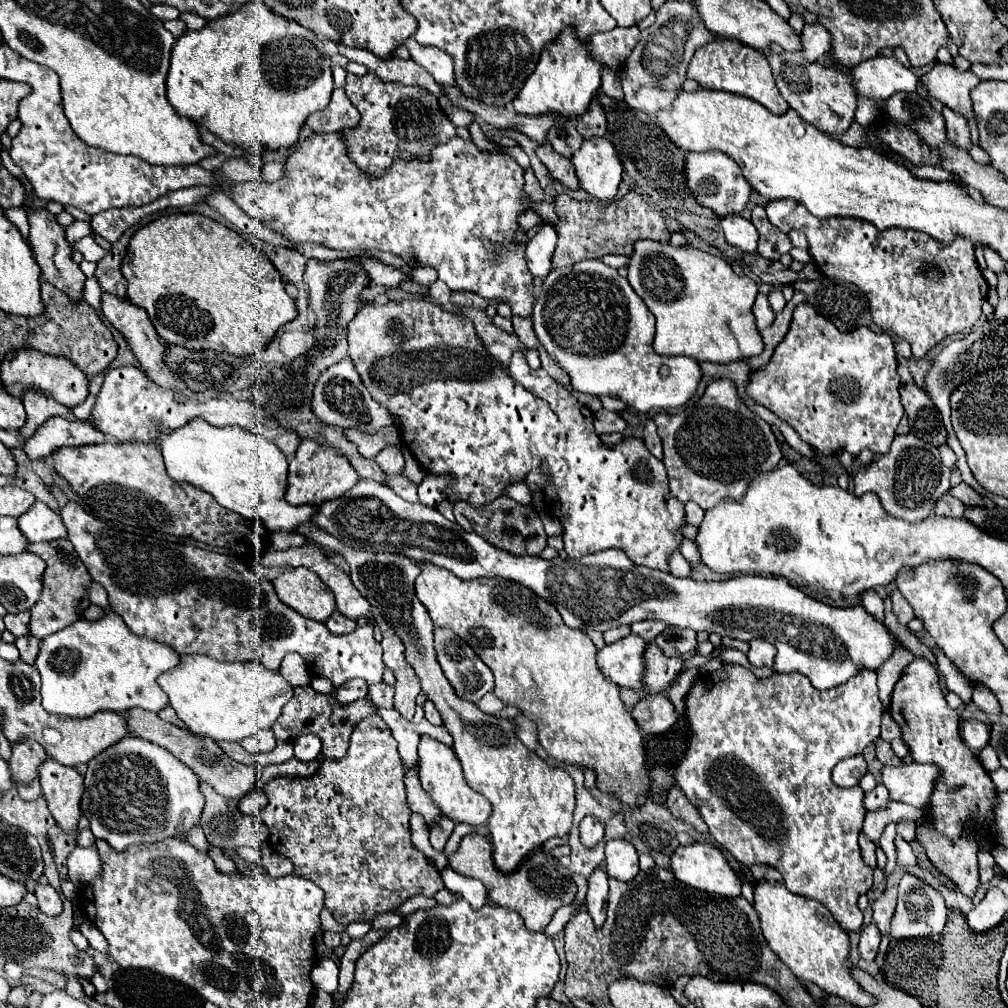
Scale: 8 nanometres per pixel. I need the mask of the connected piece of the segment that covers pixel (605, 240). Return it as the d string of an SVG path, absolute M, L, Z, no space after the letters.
M630 190L624 198L610 202L574 200L568 194L558 194L554 198L554 208L558 214L558 222L554 224L558 244L552 256L552 270L572 266L584 258L602 258L606 254L630 256L634 252L634 242L644 238L658 240L662 244L670 242L670 230L662 212L650 208L636 190Z

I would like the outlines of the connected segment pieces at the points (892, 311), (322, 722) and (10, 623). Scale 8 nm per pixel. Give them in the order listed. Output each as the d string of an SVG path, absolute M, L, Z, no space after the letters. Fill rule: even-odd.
M770 200L766 204L766 216L776 226L786 226L786 230L802 230L810 242L810 254L814 256L814 262L826 270L828 276L836 280L848 280L856 284L860 290L866 292L870 304L872 304L872 318L874 322L890 330L894 336L904 338L912 346L912 356L922 358L932 346L936 346L940 340L944 340L950 334L962 332L966 328L972 328L980 314L982 314L982 302L988 294L988 282L984 280L976 258L974 258L974 244L964 236L956 236L950 244L932 240L932 236L926 236L924 232L908 232L902 228L890 228L890 230L876 230L866 220L852 220L852 218L816 218L812 216L802 204L796 204L794 200ZM932 264L934 268L940 268L942 278L930 280L922 274L922 268Z
M296 686L292 700L282 708L282 714L276 720L276 724L272 726L272 730L278 740L288 740L288 742L300 734L308 734L308 732L316 734L322 740L322 756L340 760L346 754L348 740L350 740L350 734L354 732L356 724L368 714L376 714L376 708L370 700L358 700L358 702L340 706L330 696L314 692L312 686Z
M26 610L26 612L6 614L6 616L4 616L4 624L6 624L6 628L8 628L14 636L26 636L26 634L30 634L28 622L30 622L30 612L28 612L28 610Z

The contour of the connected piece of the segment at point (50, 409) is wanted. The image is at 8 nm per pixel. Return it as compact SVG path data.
M24 390L22 392L22 404L24 404L24 408L26 408L26 414L28 414L28 420L26 420L26 426L20 430L20 434L18 434L18 440L26 440L26 438L30 438L32 436L32 430L36 430L46 418L50 418L50 416L62 416L62 418L70 418L70 420L76 420L74 416L72 416L72 412L64 406L64 404L60 404L60 402L56 402L56 400L52 400L52 398L48 398L48 396L44 396L42 392L34 392L34 390Z

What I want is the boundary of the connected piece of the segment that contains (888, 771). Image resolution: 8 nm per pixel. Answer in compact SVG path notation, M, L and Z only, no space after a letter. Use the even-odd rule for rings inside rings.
M902 764L902 766L884 766L882 782L890 792L890 798L896 802L912 804L924 810L930 804L936 780L940 778L940 768L936 764Z

